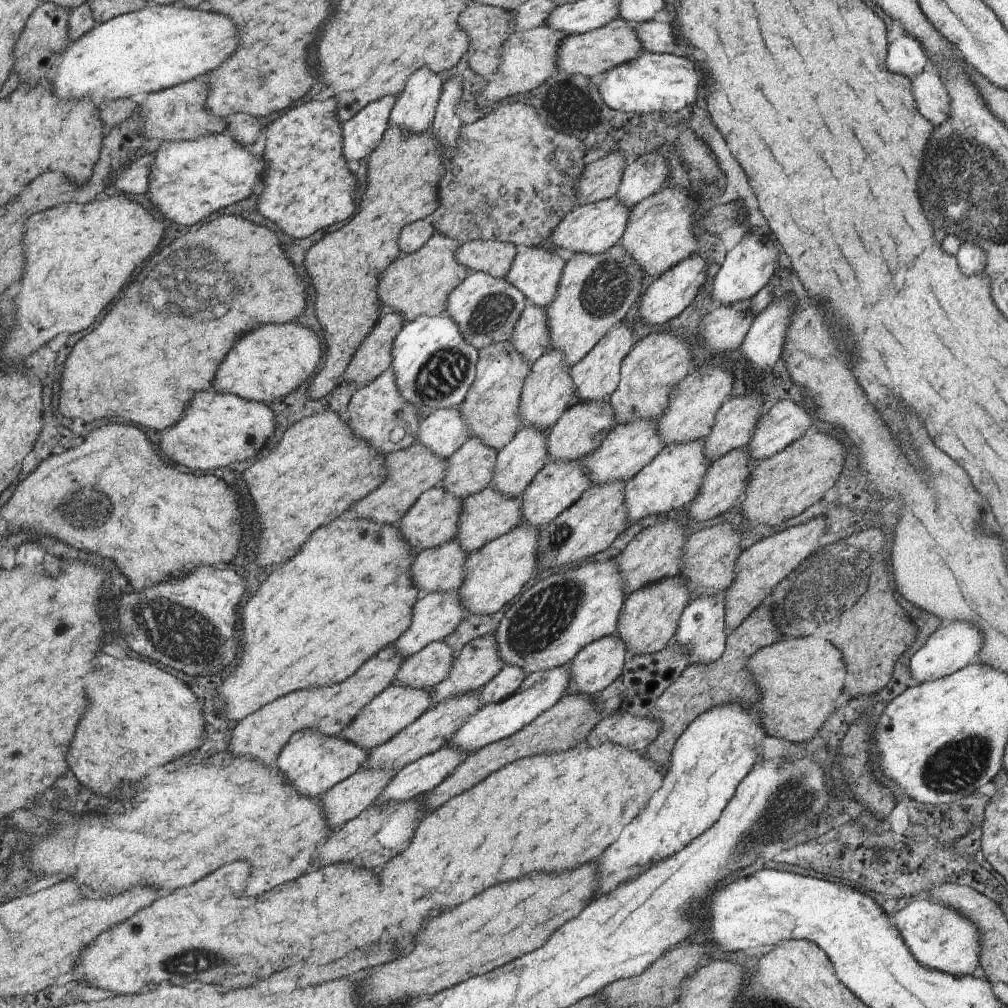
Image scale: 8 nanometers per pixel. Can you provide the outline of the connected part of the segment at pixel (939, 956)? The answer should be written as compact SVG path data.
M921 900L908 902L904 908L896 912L891 918L898 934L910 954L914 956L918 964L924 968L944 972L951 976L972 975L980 963L980 940L982 934L978 926L968 920L966 916L958 916L954 908L942 906L933 900Z

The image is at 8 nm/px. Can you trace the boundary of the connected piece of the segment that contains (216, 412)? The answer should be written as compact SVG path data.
M200 391L191 400L179 422L162 432L161 447L164 456L170 460L184 464L190 470L206 472L256 456L266 438L272 436L275 430L274 411L264 403L249 401L232 393Z

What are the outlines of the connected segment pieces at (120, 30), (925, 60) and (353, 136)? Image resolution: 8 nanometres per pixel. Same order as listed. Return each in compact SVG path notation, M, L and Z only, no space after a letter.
M172 5L146 6L139 11L118 15L114 19L97 23L77 41L70 42L63 58L48 79L53 93L64 102L78 102L84 97L96 102L116 98L130 98L136 94L150 94L187 83L204 76L206 72L224 64L238 46L236 24L216 12L204 12L204 8Z
M903 33L888 46L886 66L894 74L902 74L913 80L916 75L929 69L929 58L926 50L916 38Z
M385 96L367 104L358 115L342 123L343 152L348 160L368 158L380 146L397 100L398 97Z

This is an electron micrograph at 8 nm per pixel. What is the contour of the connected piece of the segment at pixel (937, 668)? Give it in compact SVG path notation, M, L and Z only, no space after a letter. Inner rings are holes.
M960 620L956 624L948 624L940 630L936 630L928 642L916 650L916 653L910 658L910 674L920 684L954 674L979 661L978 654L982 650L982 644L984 644L984 634L974 624L964 622L964 620Z

